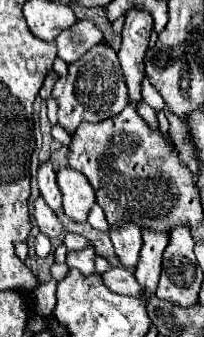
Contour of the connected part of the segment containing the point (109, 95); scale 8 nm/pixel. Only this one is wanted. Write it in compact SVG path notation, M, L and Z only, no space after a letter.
M105 42L95 44L81 60L69 64L67 76L55 82L51 96L59 106L59 124L69 134L73 134L81 122L99 122L119 114L129 104L129 94L117 52Z

